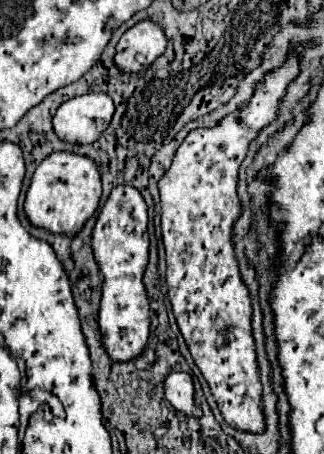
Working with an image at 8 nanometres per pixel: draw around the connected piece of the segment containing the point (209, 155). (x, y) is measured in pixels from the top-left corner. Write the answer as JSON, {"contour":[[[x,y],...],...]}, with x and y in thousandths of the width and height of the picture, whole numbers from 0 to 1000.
{"contour":[[[895,119],[883,141],[864,154],[821,163],[815,181],[796,189],[796,198],[772,220],[772,233],[753,247],[691,260],[673,278],[590,289],[562,313],[562,322],[549,326],[525,374],[488,401],[494,441],[500,441],[494,445],[500,449],[494,454],[500,529],[512,542],[512,626],[519,626],[519,652],[531,665],[549,722],[580,758],[599,802],[617,811],[630,837],[642,841],[691,925],[710,938],[759,952],[809,952],[815,916],[802,899],[809,850],[796,833],[796,797],[784,775],[784,744],[772,731],[778,674],[772,674],[765,639],[741,617],[722,546],[710,533],[716,489],[735,480],[735,467],[741,467],[728,392],[735,392],[735,366],[759,339],[772,308],[790,300],[790,291],[809,278],[821,278],[846,260],[852,238],[870,211],[883,207],[883,189],[914,172],[914,163],[920,163],[920,128]]]}

